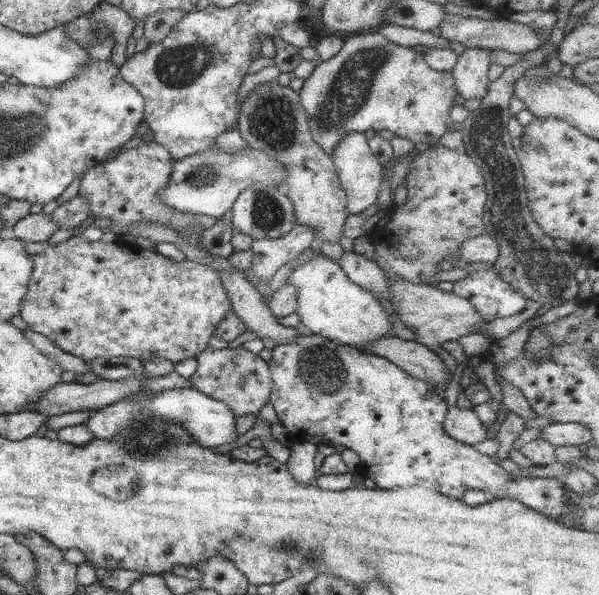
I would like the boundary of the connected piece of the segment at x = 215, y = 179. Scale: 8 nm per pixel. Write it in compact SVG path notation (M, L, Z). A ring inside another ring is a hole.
M210 148L184 159L173 162L170 180L167 186L157 195L164 204L184 213L204 214L220 219L238 196L256 182L267 186L284 189L288 169L284 163L272 159L268 153L258 149L242 149L238 153L214 151Z

